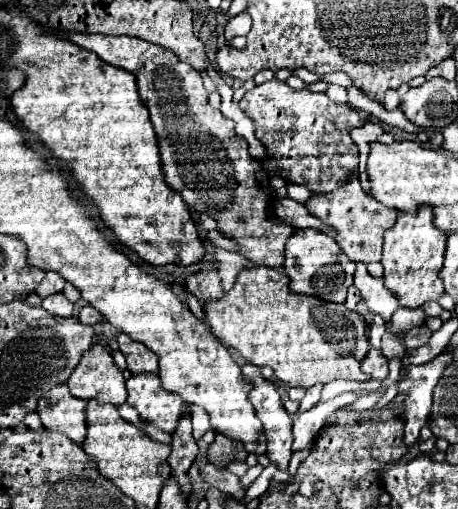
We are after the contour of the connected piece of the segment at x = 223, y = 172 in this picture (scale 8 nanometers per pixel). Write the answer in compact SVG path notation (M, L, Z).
M71 33L69 41L137 77L139 97L149 107L157 133L165 183L179 191L193 211L213 217L219 233L237 243L239 255L255 265L281 267L285 241L293 235L293 227L273 215L273 191L263 163L249 155L249 145L235 133L235 123L207 103L207 89L199 71L173 57L167 49L137 37Z

